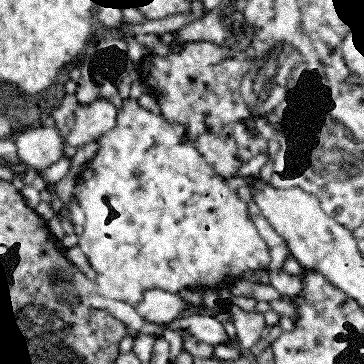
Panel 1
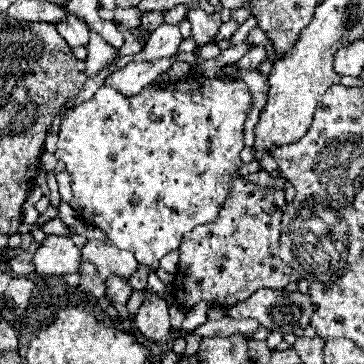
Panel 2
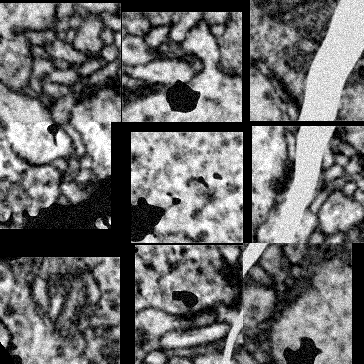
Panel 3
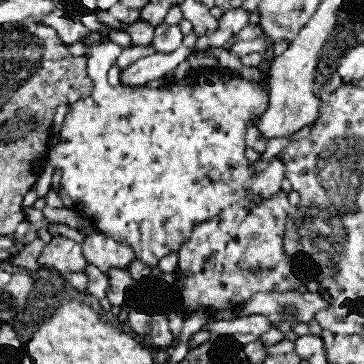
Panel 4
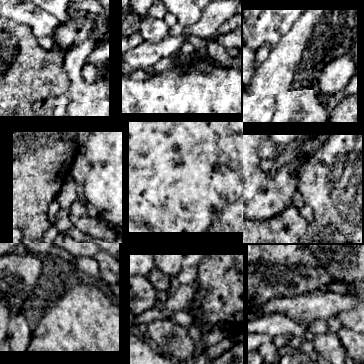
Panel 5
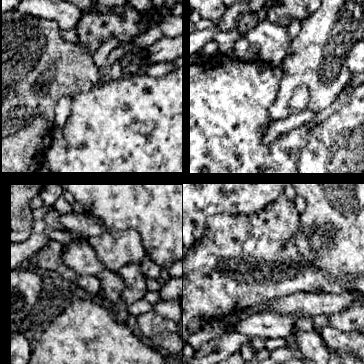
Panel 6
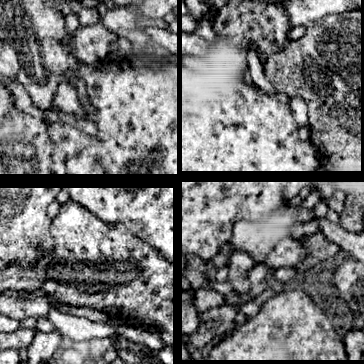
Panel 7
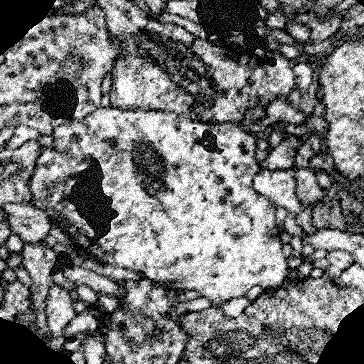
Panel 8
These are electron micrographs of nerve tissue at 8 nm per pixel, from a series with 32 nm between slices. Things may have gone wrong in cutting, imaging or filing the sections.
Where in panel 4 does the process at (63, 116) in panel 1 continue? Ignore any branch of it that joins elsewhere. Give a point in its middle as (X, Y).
(98, 284)

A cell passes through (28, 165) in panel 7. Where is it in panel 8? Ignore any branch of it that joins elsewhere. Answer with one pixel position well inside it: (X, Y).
(55, 64)

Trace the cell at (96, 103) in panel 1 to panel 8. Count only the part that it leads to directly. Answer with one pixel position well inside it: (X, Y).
(278, 186)

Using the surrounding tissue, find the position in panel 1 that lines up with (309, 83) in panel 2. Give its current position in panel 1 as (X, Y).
(330, 240)

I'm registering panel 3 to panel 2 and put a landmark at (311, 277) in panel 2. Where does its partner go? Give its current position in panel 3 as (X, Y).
(82, 327)

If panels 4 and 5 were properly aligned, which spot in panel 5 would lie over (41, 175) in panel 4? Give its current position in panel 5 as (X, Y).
(66, 184)

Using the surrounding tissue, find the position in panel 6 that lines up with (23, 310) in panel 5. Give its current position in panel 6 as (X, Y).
(24, 328)

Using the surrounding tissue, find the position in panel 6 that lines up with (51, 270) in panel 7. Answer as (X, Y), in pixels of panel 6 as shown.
(302, 266)

